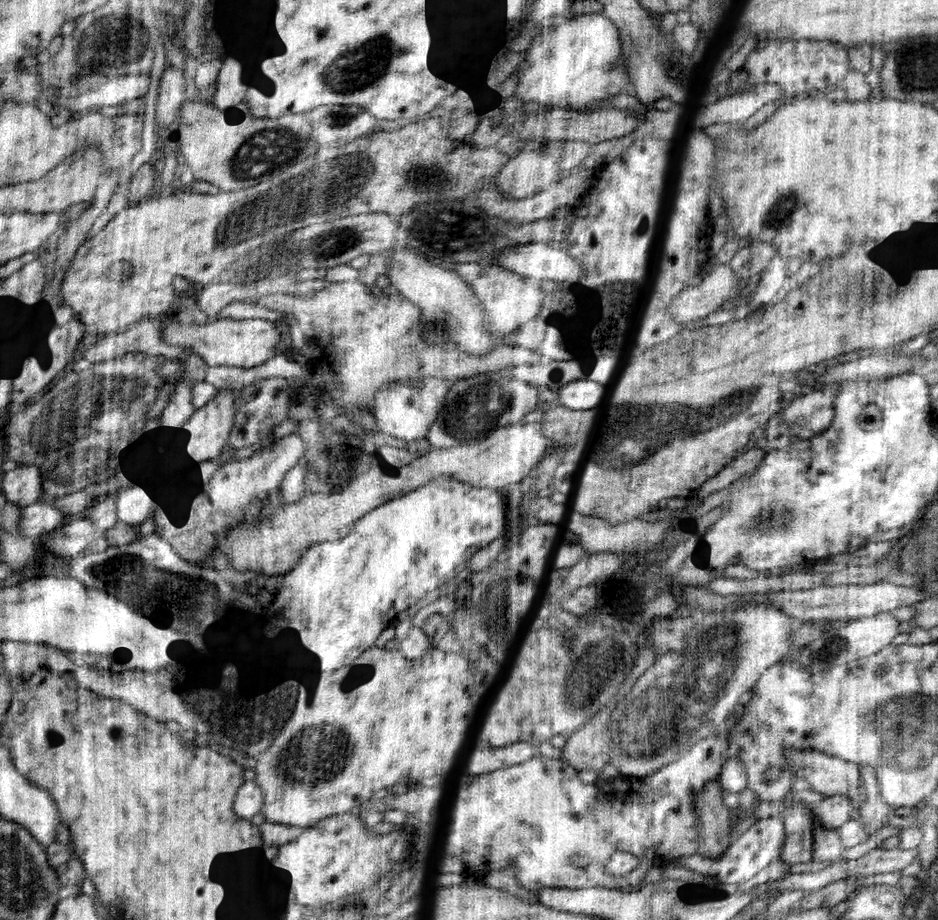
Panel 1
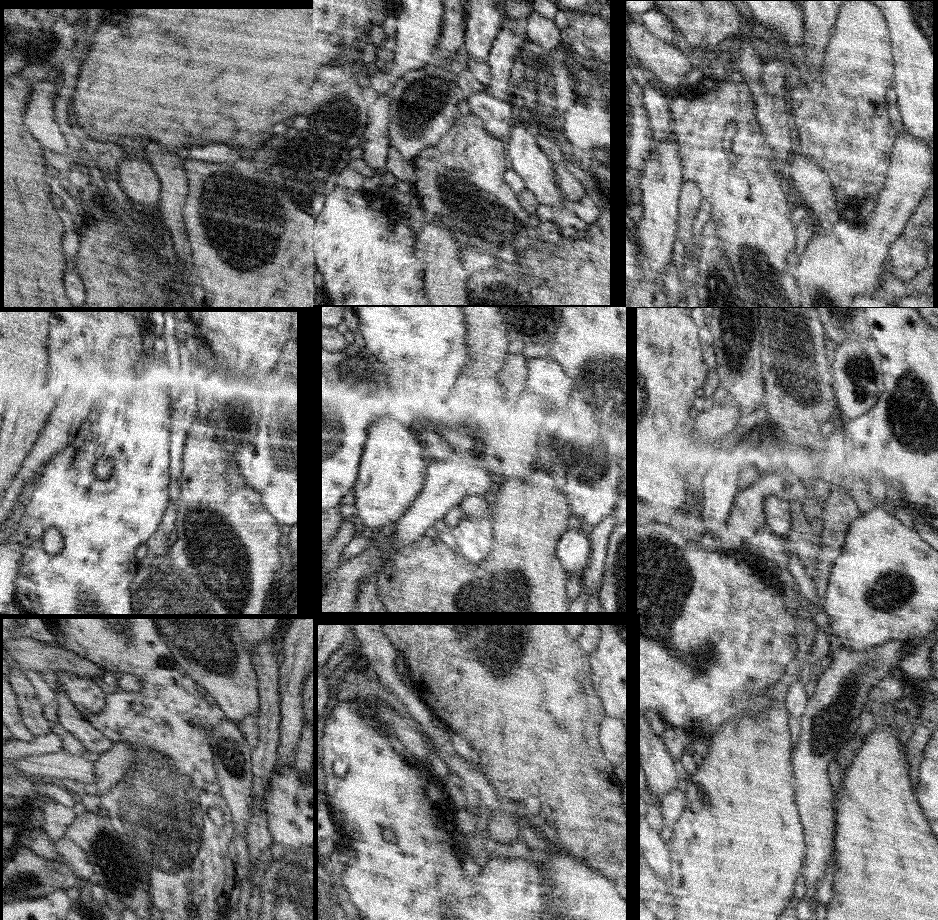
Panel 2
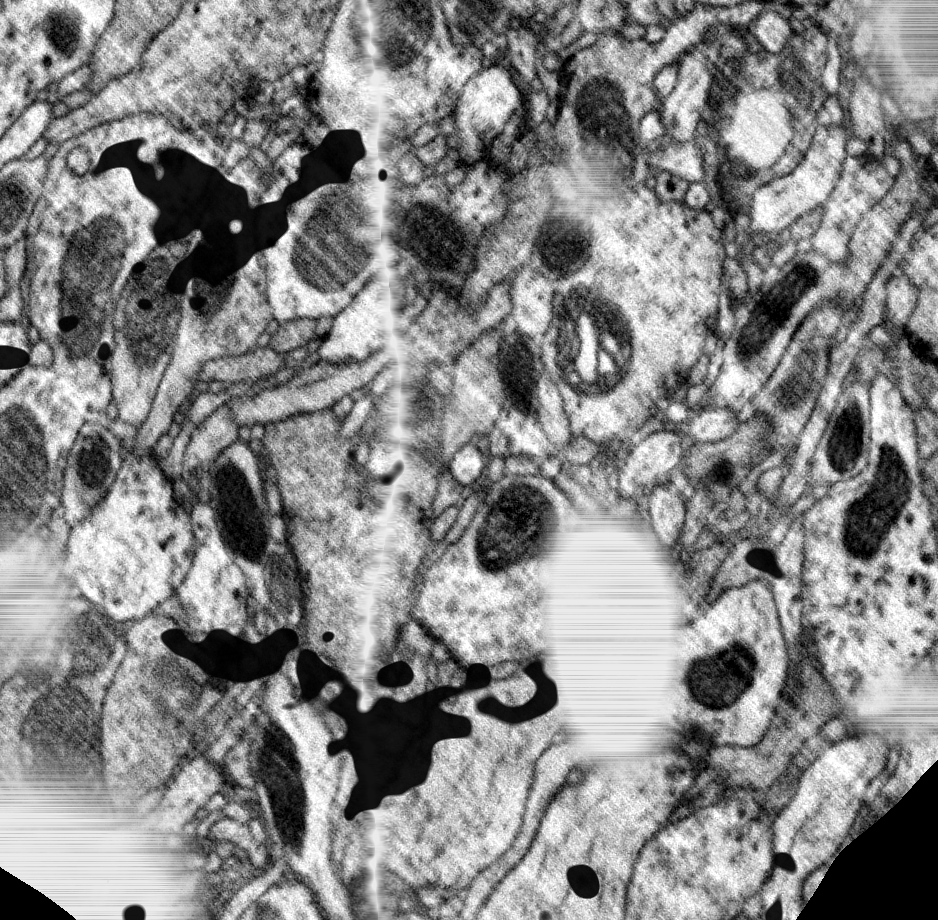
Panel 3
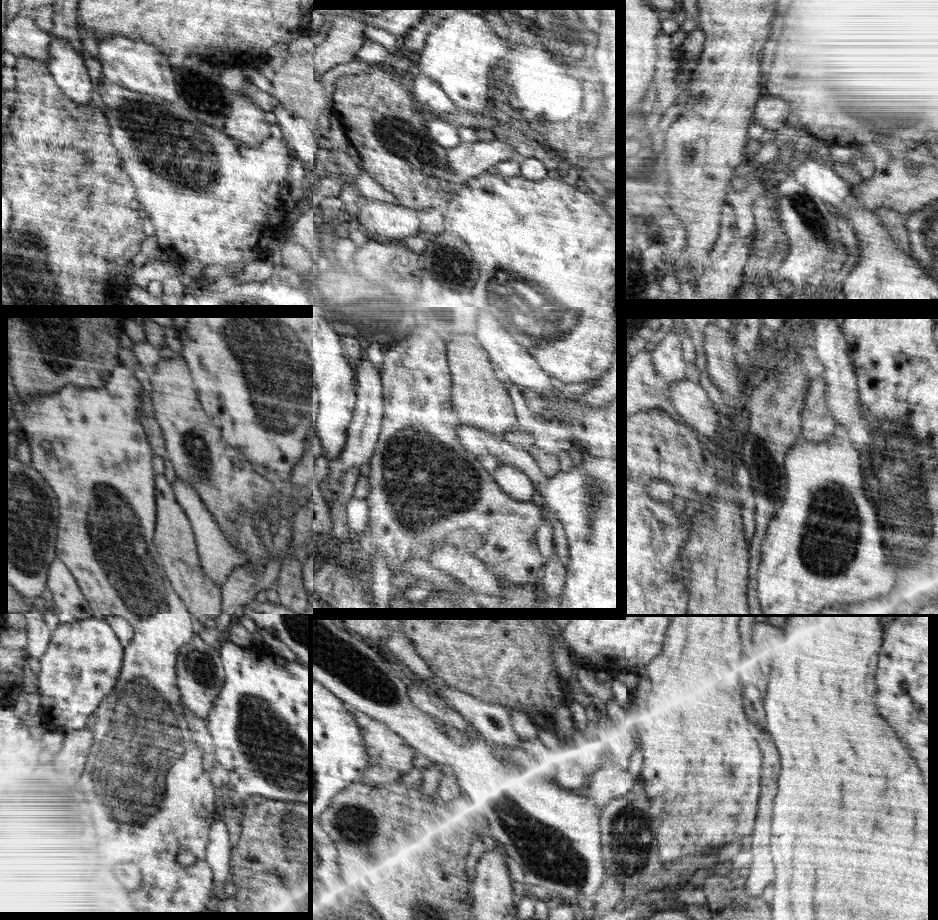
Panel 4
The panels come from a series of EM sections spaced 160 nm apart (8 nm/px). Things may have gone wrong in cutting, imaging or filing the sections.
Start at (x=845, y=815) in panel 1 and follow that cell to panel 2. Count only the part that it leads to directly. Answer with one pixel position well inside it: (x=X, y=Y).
(x=95, y=741)

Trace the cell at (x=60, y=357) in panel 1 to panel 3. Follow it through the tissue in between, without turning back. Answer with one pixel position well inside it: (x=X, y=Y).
(x=867, y=119)

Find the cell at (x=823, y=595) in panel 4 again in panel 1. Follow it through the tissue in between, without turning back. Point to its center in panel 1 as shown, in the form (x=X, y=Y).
(x=577, y=62)

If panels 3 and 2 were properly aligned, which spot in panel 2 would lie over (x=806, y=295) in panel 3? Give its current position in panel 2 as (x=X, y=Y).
(x=733, y=242)

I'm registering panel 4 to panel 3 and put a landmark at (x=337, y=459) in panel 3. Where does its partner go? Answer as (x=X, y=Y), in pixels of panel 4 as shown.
(x=387, y=563)

